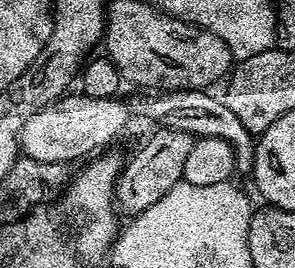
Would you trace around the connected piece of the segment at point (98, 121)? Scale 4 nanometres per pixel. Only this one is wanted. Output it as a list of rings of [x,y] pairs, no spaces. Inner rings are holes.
[[[81,92],[71,94],[57,102],[51,102],[49,106],[30,116],[26,128],[20,133],[23,157],[72,164],[75,163],[75,158],[84,160],[108,148],[103,146],[110,145],[127,128],[128,118],[130,119],[130,106],[127,101],[120,102],[119,97],[92,99]]]

